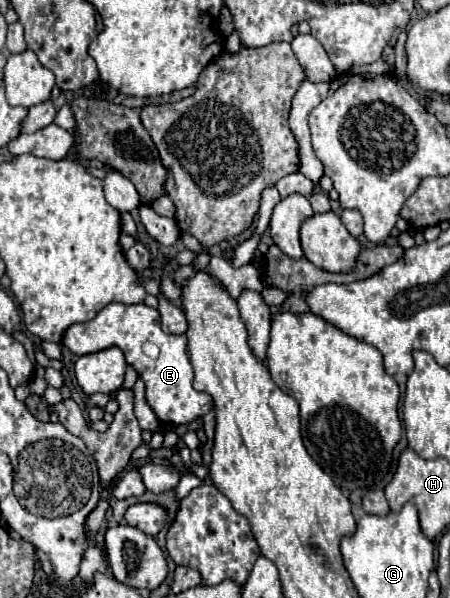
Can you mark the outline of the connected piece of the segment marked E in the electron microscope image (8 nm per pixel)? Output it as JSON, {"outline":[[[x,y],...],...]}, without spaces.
{"outline":[[[111,302],[93,320],[67,328],[63,334],[63,344],[77,356],[99,352],[109,346],[119,346],[127,358],[127,364],[135,366],[137,374],[145,380],[145,402],[167,426],[189,424],[213,408],[211,396],[193,388],[193,368],[187,354],[187,336],[165,334],[159,324],[157,308],[145,304]]]}

